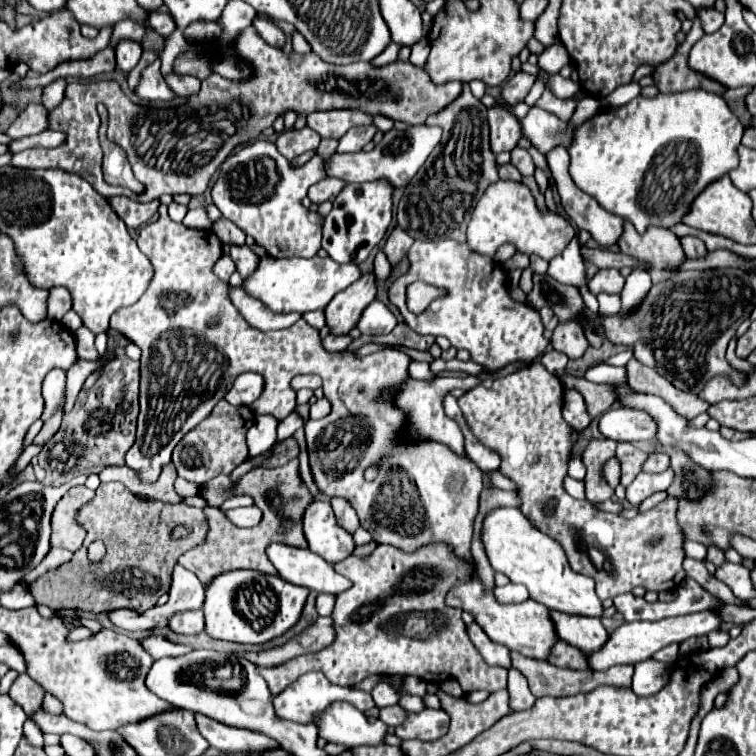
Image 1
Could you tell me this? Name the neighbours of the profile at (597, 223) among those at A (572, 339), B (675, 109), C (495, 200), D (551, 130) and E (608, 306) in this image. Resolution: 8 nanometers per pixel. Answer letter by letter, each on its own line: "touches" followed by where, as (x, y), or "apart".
A: apart
B: touches (586, 192)
C: touches (569, 219)
D: touches (555, 147)
E: apart

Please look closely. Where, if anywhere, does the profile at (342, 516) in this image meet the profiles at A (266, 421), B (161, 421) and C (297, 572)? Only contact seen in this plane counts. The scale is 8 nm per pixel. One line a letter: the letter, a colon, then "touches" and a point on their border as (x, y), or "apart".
A: apart
B: touches (350, 504)
C: apart

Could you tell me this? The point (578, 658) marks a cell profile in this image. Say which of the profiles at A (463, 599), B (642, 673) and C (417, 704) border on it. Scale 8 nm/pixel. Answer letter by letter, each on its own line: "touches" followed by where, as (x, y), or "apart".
A: touches (552, 649)
B: apart
C: apart

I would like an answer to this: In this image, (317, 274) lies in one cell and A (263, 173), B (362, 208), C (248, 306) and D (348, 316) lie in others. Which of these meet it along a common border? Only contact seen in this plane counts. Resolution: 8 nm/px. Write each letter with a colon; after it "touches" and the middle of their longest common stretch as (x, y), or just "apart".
A: touches (292, 257)
B: touches (341, 262)
C: touches (266, 304)
D: touches (342, 290)

